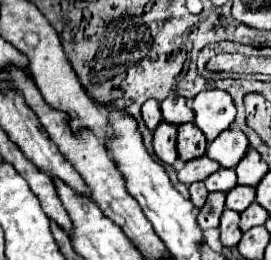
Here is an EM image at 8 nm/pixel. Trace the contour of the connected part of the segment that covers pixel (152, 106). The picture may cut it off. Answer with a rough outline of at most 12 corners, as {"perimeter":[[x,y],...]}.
{"perimeter":[[147,100],[143,104],[143,120],[151,130],[163,120],[159,102]]}

